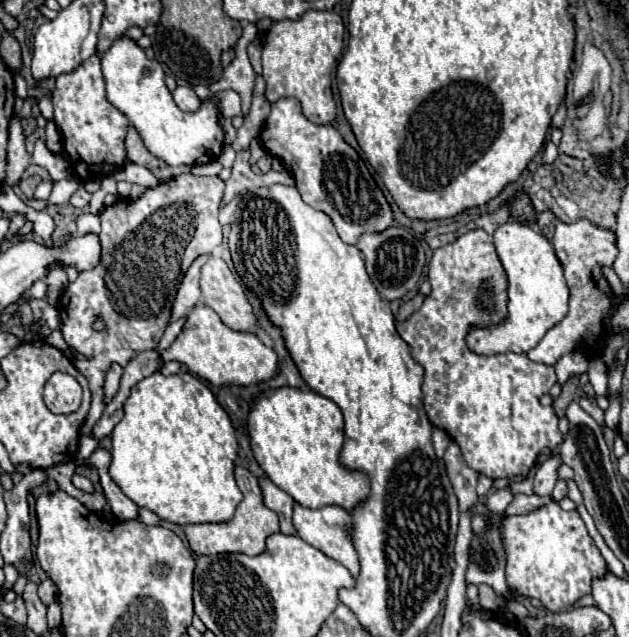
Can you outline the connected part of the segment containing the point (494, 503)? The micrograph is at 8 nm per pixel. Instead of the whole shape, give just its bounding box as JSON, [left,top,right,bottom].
[486,485,514,513]

